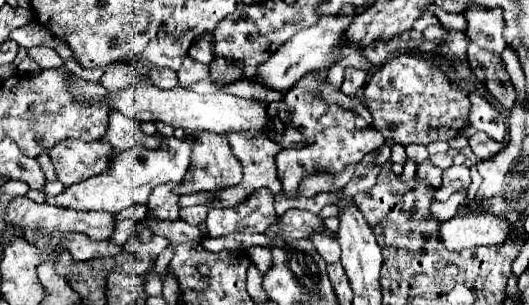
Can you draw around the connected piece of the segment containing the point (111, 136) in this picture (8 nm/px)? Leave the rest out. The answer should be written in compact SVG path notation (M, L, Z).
M110 112L110 124L108 124L108 130L102 140L108 142L116 152L128 150L136 144L142 144L148 148L156 148L160 144L158 140L152 140L150 136L142 134L138 122L134 122L132 118L126 118L124 114L118 114L118 112Z

